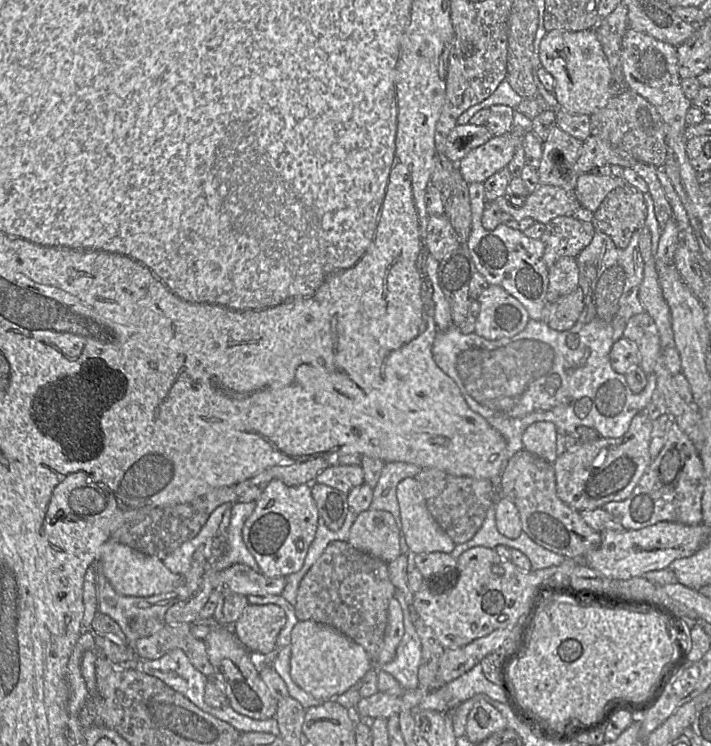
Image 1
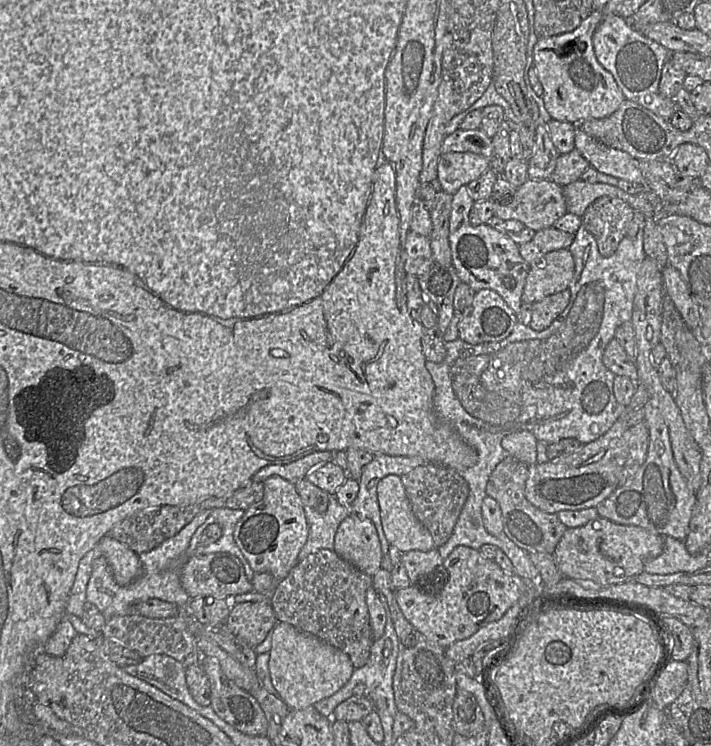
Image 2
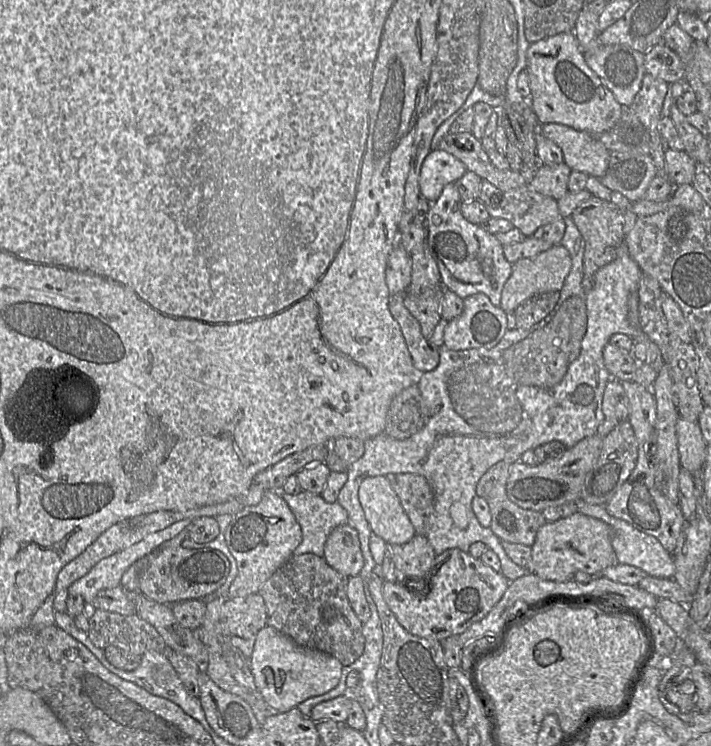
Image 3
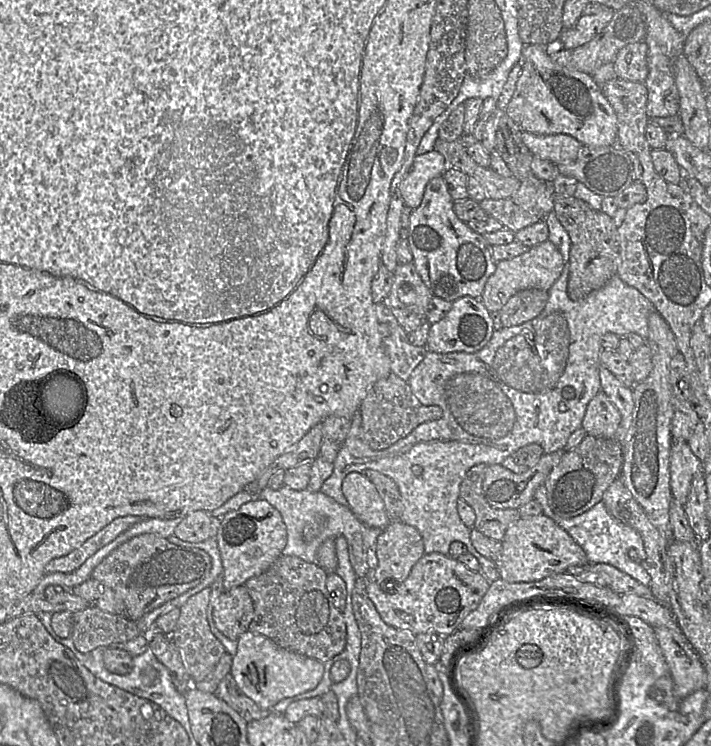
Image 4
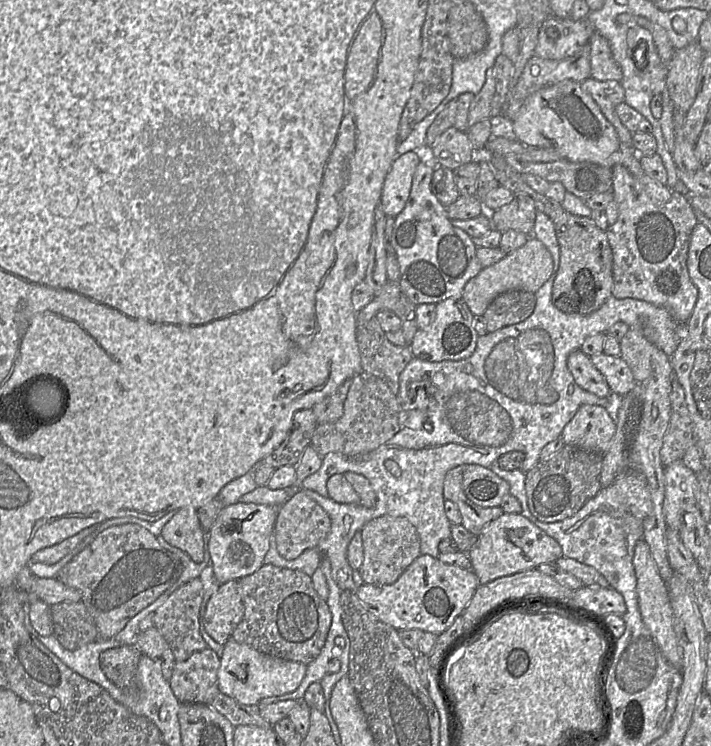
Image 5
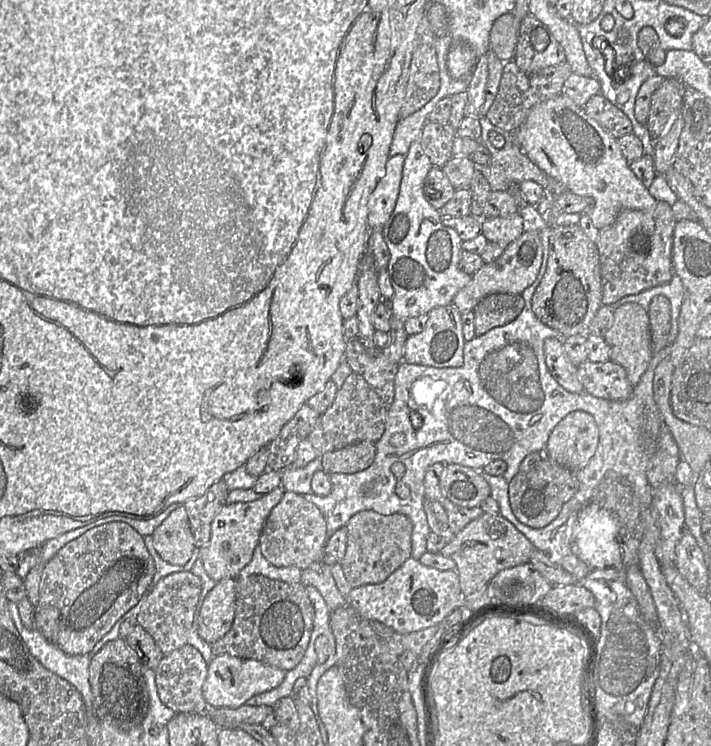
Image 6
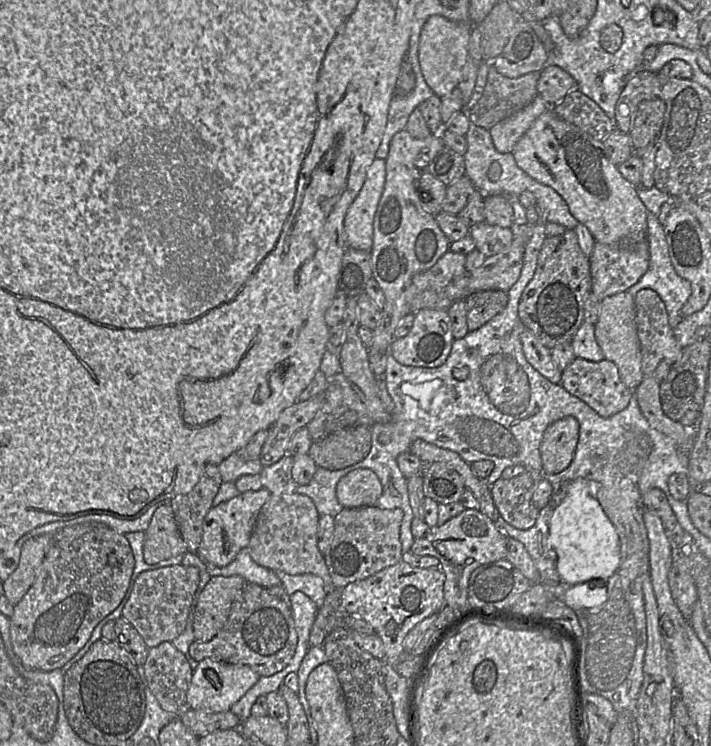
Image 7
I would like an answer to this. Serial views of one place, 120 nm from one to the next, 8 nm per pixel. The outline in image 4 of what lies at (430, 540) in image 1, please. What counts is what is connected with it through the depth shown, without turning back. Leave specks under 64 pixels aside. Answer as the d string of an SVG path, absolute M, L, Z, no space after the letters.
M352 472L346 475L342 492L350 510L365 525L384 529L393 521L375 485L363 474Z

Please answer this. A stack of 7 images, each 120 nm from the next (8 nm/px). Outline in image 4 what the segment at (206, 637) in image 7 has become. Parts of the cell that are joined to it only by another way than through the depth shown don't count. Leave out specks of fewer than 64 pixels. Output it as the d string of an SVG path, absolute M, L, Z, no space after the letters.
M245 586L223 591L212 609L215 627L231 640L248 631L253 616L253 601Z

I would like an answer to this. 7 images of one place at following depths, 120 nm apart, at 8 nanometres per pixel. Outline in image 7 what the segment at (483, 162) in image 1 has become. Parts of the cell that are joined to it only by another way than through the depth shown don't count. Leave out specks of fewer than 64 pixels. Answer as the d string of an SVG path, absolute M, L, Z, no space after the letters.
M375 159L368 167L365 182L350 205L344 219L344 231L349 248L371 251L373 220L384 190L385 159Z

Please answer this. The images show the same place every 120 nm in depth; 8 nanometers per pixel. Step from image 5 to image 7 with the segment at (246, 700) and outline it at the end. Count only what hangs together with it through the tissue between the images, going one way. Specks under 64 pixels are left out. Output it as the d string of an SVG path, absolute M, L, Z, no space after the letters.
M212 659L194 663L193 676L187 691L187 702L191 710L224 712L243 697L260 679L260 675L245 665L233 665Z

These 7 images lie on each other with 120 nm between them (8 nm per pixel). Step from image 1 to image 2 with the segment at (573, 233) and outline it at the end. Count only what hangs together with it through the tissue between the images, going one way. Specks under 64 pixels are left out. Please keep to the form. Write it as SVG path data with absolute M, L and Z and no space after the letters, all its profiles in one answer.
M549 227L536 232L535 236L527 243L519 245L519 253L530 265L549 252L568 249L574 240L571 234L554 227Z

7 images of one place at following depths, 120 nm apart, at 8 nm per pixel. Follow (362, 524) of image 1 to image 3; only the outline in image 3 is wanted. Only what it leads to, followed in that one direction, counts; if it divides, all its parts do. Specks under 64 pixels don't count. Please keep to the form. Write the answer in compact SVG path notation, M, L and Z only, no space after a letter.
M347 523L334 528L326 540L323 558L343 576L358 576L365 564L358 531Z

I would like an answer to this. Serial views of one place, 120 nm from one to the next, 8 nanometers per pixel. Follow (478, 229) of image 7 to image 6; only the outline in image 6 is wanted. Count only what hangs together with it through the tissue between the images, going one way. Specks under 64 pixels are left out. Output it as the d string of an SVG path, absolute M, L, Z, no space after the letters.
M519 212L508 217L484 217L481 219L481 234L488 242L509 244L525 231L523 218Z

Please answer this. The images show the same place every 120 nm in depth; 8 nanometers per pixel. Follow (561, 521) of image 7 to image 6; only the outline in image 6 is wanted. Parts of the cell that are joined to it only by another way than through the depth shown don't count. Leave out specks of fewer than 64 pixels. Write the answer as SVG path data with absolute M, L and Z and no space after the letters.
M588 504L578 513L572 534L572 550L591 570L619 566L619 536L616 515L599 504Z

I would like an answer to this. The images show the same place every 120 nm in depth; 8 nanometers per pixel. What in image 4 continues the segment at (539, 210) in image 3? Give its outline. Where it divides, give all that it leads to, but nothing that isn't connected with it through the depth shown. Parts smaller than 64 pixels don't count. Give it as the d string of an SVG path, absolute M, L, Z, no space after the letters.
M511 198L485 199L480 202L488 217L501 222L505 229L517 232L527 226L538 223L545 218L531 214L513 202Z

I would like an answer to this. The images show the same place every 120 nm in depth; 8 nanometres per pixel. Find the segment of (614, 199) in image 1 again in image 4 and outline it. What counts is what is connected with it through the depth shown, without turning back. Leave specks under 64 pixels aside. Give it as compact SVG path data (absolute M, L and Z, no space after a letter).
M553 196L553 212L570 237L569 276L567 295L572 301L581 301L591 292L603 287L618 269L618 234L613 218L594 210L576 197Z

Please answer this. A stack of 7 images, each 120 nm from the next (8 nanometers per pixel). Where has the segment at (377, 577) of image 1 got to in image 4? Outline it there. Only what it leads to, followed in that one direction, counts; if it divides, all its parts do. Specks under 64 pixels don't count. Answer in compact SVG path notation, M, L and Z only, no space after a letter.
M281 556L265 572L244 584L252 598L254 616L248 631L266 636L279 647L321 662L340 654L346 646L346 623L342 611L334 605L326 587L328 572L297 556Z

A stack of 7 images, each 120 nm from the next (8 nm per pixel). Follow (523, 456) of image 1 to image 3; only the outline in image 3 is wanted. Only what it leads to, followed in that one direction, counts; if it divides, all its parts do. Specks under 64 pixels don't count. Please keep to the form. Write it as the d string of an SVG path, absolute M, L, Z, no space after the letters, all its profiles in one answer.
M499 461L490 467L477 483L476 496L487 501L491 513L489 528L501 541L531 547L538 530L547 523L547 520L541 512L523 509L509 500L506 493L509 468L510 463L505 461Z

